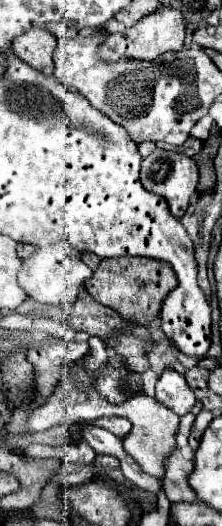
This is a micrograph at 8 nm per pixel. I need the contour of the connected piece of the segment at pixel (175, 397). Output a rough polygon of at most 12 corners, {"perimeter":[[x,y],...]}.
{"perimeter":[[174,369],[156,383],[156,399],[178,415],[194,407],[194,391]]}

